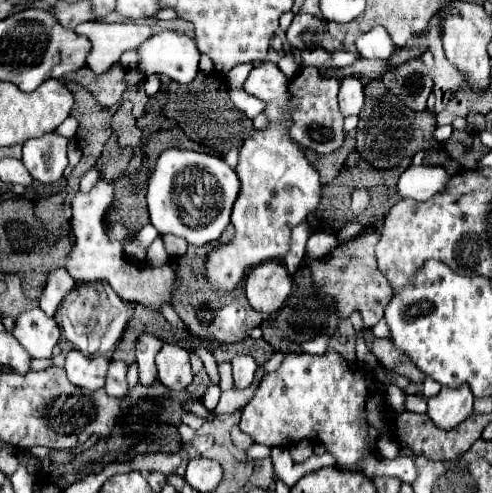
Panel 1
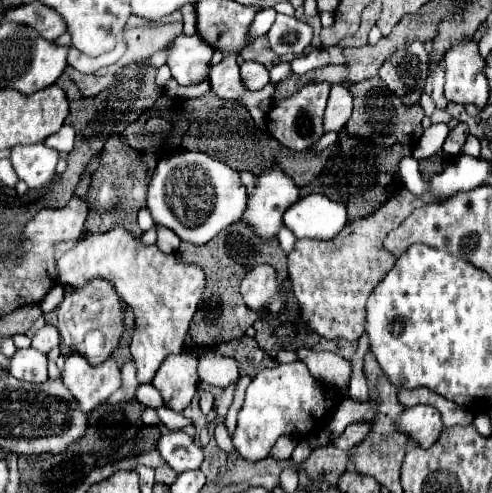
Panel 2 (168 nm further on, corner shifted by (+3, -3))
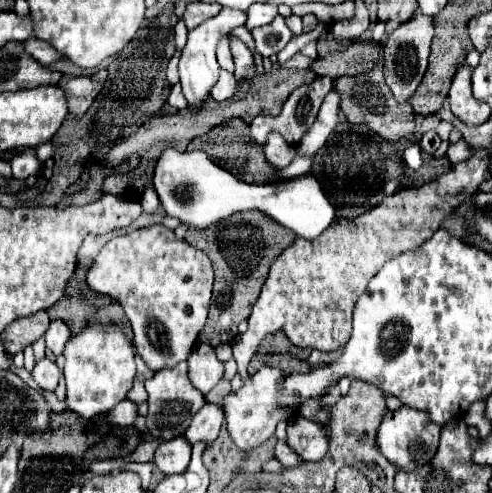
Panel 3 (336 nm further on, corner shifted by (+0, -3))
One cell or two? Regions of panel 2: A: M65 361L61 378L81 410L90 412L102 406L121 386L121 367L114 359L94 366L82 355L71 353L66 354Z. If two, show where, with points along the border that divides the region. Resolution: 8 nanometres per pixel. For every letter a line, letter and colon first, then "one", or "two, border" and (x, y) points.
A: one

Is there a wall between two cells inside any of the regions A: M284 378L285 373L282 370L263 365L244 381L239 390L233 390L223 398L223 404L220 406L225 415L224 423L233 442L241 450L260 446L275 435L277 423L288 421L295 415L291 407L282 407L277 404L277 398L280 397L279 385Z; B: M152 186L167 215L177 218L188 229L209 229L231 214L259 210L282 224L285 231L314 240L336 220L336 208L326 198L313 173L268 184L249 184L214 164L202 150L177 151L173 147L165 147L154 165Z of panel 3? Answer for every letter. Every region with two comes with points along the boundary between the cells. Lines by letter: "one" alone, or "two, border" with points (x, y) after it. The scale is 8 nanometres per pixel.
A: one
B: one

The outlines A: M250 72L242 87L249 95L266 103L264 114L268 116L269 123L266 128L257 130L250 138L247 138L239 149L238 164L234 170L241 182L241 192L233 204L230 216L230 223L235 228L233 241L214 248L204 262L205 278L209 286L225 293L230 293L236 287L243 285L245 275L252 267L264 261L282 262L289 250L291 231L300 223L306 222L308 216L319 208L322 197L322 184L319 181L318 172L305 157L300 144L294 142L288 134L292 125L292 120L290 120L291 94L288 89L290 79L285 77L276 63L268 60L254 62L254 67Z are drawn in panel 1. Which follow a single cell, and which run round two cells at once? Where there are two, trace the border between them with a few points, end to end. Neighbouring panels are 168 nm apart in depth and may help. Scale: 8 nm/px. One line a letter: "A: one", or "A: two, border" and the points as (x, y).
A: one

